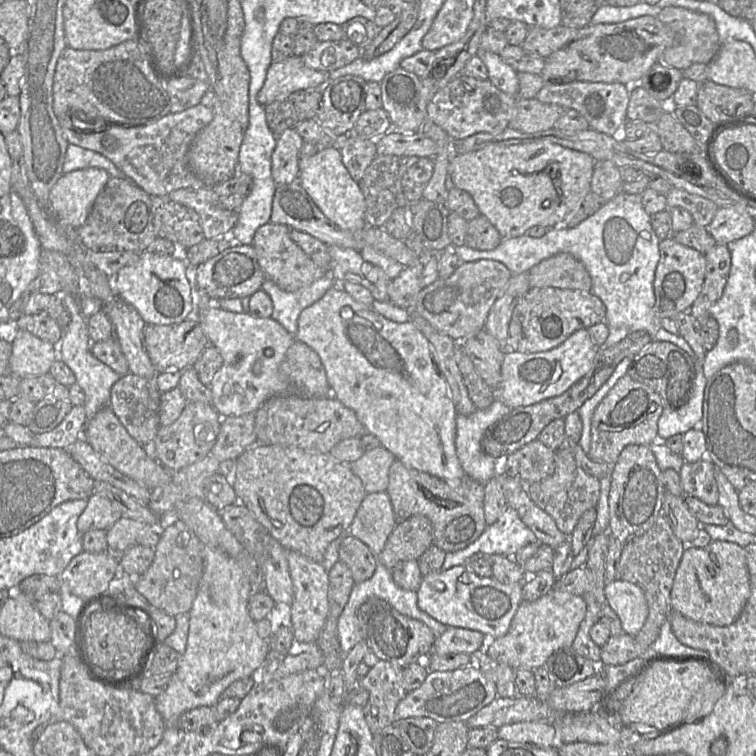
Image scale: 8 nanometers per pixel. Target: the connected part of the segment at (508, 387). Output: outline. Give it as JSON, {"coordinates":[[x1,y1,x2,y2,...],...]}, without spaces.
{"coordinates":[[580,329,562,344,547,351,507,352,501,366,501,382,492,389,493,399,513,409,561,395,590,371,598,350,599,346,593,343,587,329]]}

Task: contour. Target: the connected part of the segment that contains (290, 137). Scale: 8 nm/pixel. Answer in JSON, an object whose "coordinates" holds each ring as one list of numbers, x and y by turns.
{"coordinates":[[294,128,276,136,276,147,271,158,271,172,279,186,293,182,299,176,300,150,304,140]]}

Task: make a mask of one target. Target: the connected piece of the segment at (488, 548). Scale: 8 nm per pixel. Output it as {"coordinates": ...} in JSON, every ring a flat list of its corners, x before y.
{"coordinates":[[507,506,501,516,487,526,474,542,460,550,446,553,438,571,463,565,469,557,476,554,513,557,523,546,536,542,534,533,522,522,516,510]]}

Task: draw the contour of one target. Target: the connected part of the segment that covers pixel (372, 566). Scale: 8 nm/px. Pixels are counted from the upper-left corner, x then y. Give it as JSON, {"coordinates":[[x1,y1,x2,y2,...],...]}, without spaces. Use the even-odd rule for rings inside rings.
{"coordinates":[[351,535,342,540,338,555,339,561,350,569,355,584,372,577,379,563,377,555,364,542]]}

